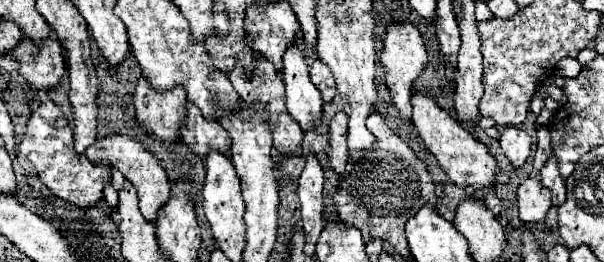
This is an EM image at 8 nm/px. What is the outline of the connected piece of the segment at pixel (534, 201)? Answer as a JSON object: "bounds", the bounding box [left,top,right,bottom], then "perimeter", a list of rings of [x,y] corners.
{"bounds":[518,178,552,222],"perimeter":[[[528,178],[518,186],[518,210],[522,222],[538,222],[552,206],[550,192],[536,178]]]}

